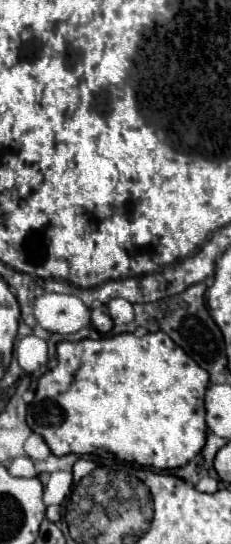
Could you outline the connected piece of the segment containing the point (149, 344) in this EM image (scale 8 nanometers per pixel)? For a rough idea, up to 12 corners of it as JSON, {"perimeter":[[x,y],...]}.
{"perimeter":[[163,331],[57,345],[55,455],[185,467],[209,373]]}

